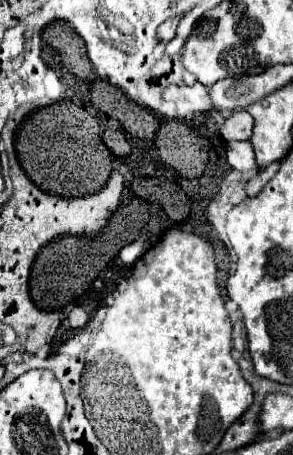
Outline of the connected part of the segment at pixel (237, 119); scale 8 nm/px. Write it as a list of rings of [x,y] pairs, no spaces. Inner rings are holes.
[[[235,112],[221,126],[225,140],[249,140],[253,134],[253,116],[249,112]]]

